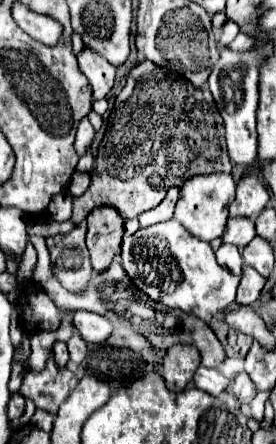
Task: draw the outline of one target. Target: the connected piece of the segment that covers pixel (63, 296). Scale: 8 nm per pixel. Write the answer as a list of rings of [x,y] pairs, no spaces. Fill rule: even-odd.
[[[31,236],[29,241],[37,251],[36,266],[32,270],[32,280],[36,284],[44,286],[44,290],[52,296],[52,300],[58,306],[62,306],[66,310],[72,310],[72,312],[74,310],[96,312],[96,314],[108,316],[112,320],[122,320],[122,314],[124,314],[124,320],[134,322],[134,330],[140,332],[142,336],[146,336],[152,342],[152,346],[156,346],[160,350],[168,350],[170,346],[174,346],[178,342],[180,344],[194,344],[202,354],[202,364],[204,366],[218,368],[218,364],[222,362],[224,348],[204,320],[200,320],[192,314],[184,314],[182,310],[168,308],[168,306],[164,306],[160,302],[154,302],[152,298],[144,296],[144,292],[140,292],[140,290],[136,290],[136,286],[132,286],[132,280],[128,278],[128,274],[124,274],[124,268],[118,262],[114,262],[108,270],[104,270],[104,274],[94,274],[92,282],[88,284],[88,290],[82,290],[80,294],[72,294],[70,290],[64,290],[64,286],[60,286],[60,282],[56,282],[56,276],[52,274],[50,254],[45,238]],[[106,308],[108,308],[108,314],[106,314]]]

